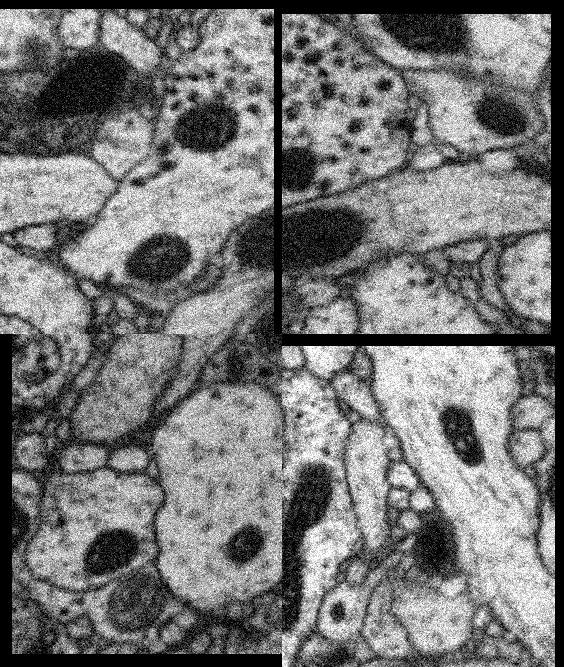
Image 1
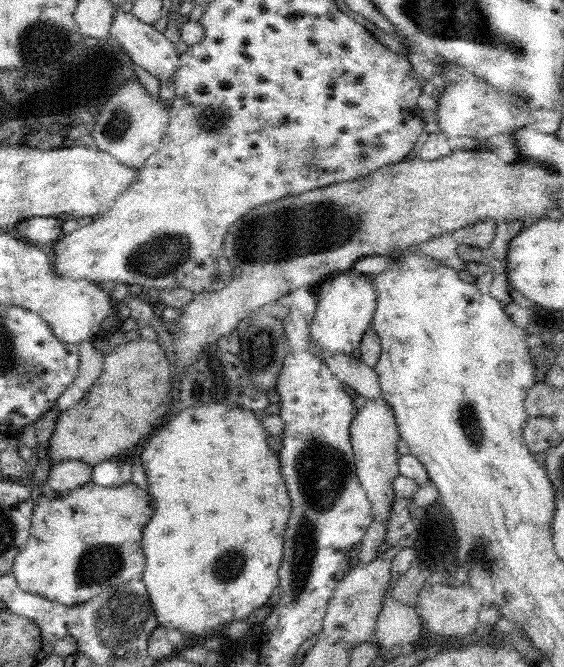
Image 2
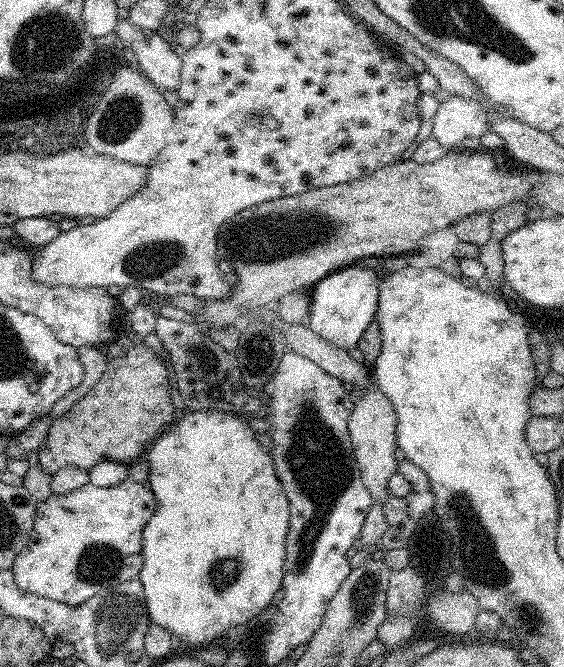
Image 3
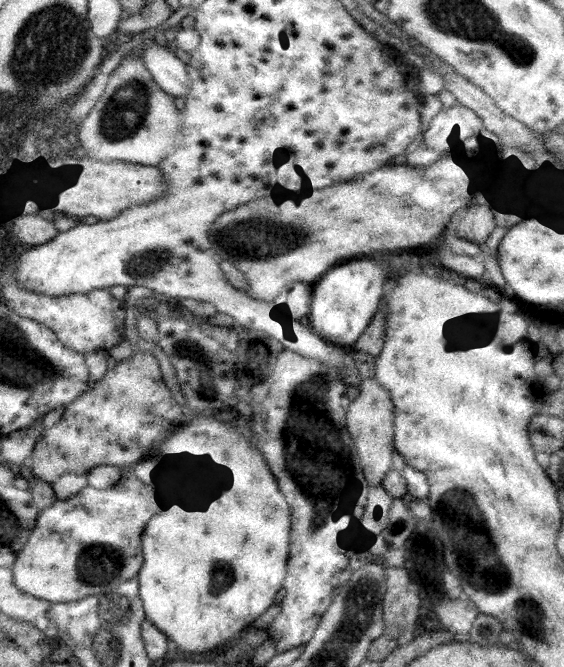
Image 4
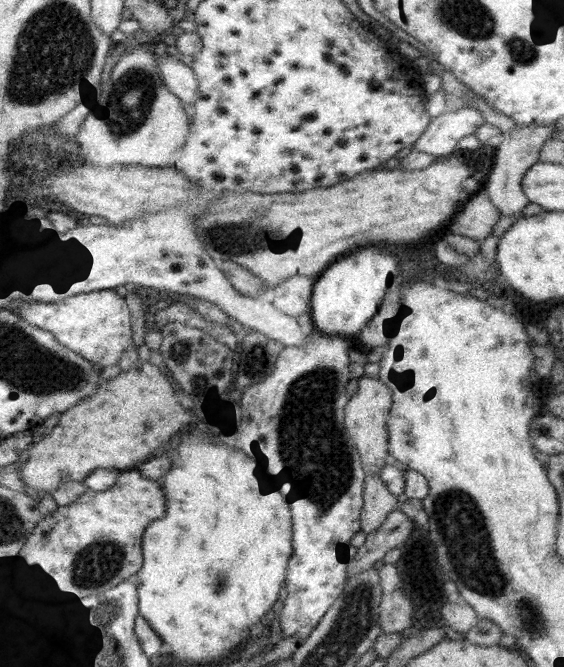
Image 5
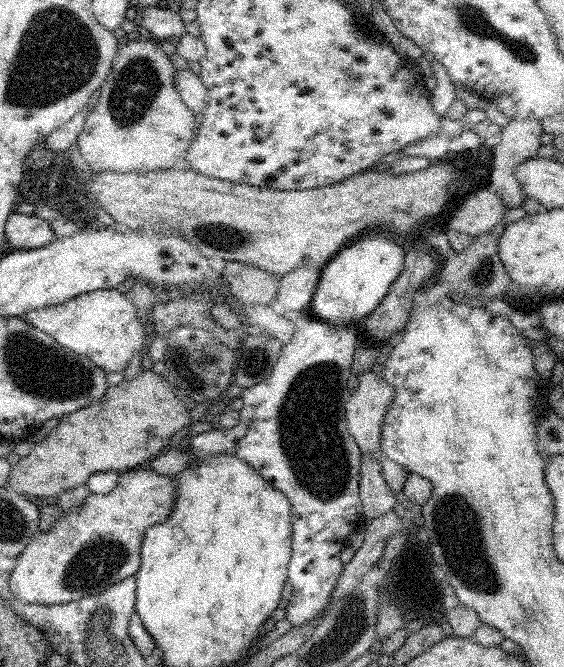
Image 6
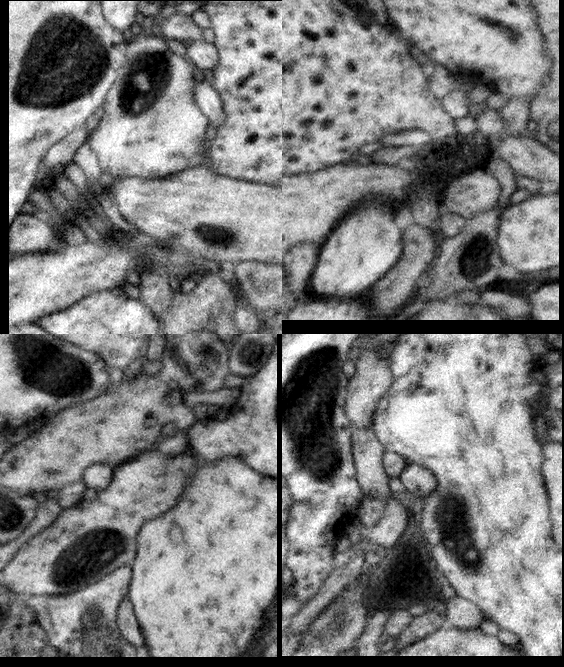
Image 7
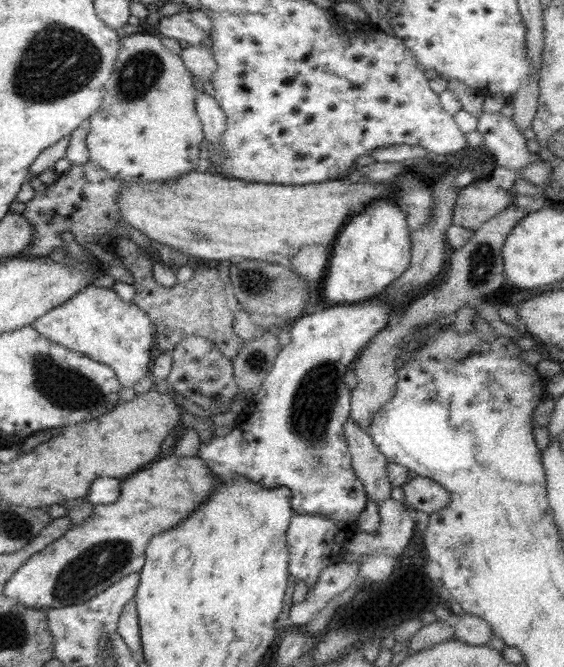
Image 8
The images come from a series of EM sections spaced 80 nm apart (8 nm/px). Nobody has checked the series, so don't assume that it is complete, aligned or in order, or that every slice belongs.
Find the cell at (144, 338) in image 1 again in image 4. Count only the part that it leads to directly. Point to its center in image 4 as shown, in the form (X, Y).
(116, 423)

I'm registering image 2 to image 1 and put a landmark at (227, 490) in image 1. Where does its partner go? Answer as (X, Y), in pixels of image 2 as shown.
(215, 504)

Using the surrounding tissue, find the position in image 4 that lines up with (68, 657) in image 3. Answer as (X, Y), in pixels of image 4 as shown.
(68, 657)

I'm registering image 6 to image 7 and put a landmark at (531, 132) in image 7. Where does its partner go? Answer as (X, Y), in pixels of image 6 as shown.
(537, 146)

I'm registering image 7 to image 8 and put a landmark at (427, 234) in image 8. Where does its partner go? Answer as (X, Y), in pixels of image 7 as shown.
(421, 220)

